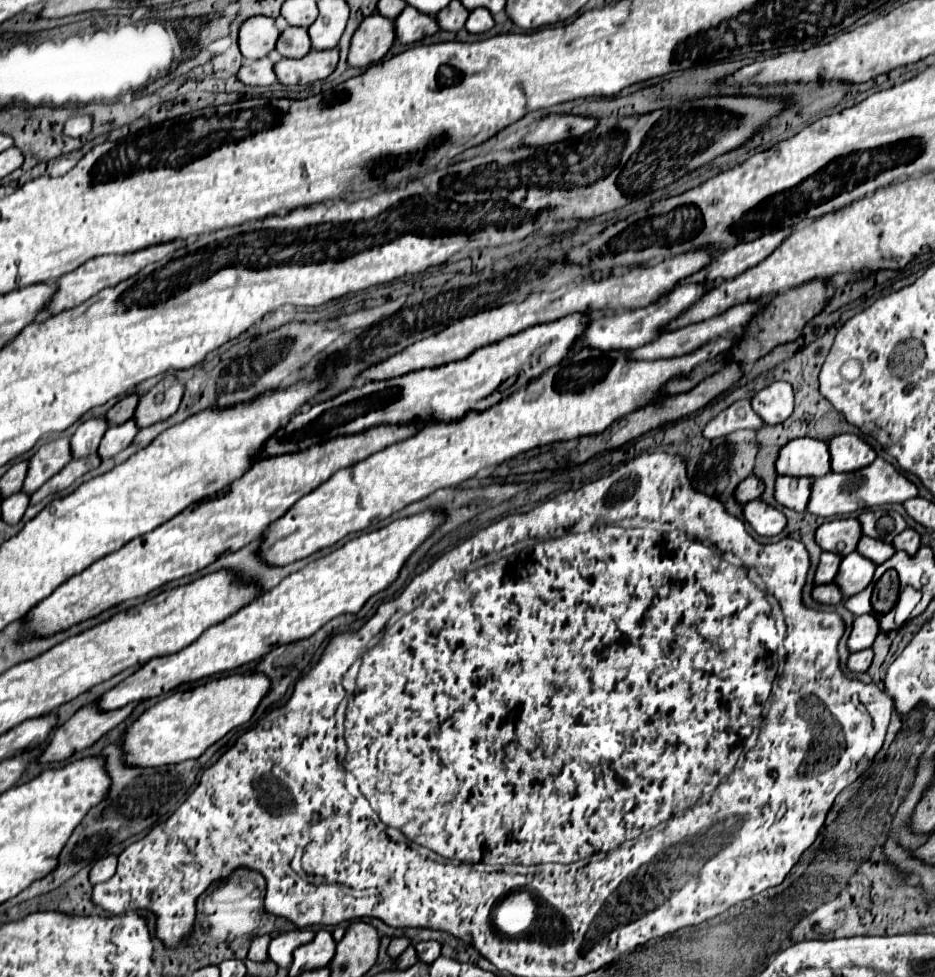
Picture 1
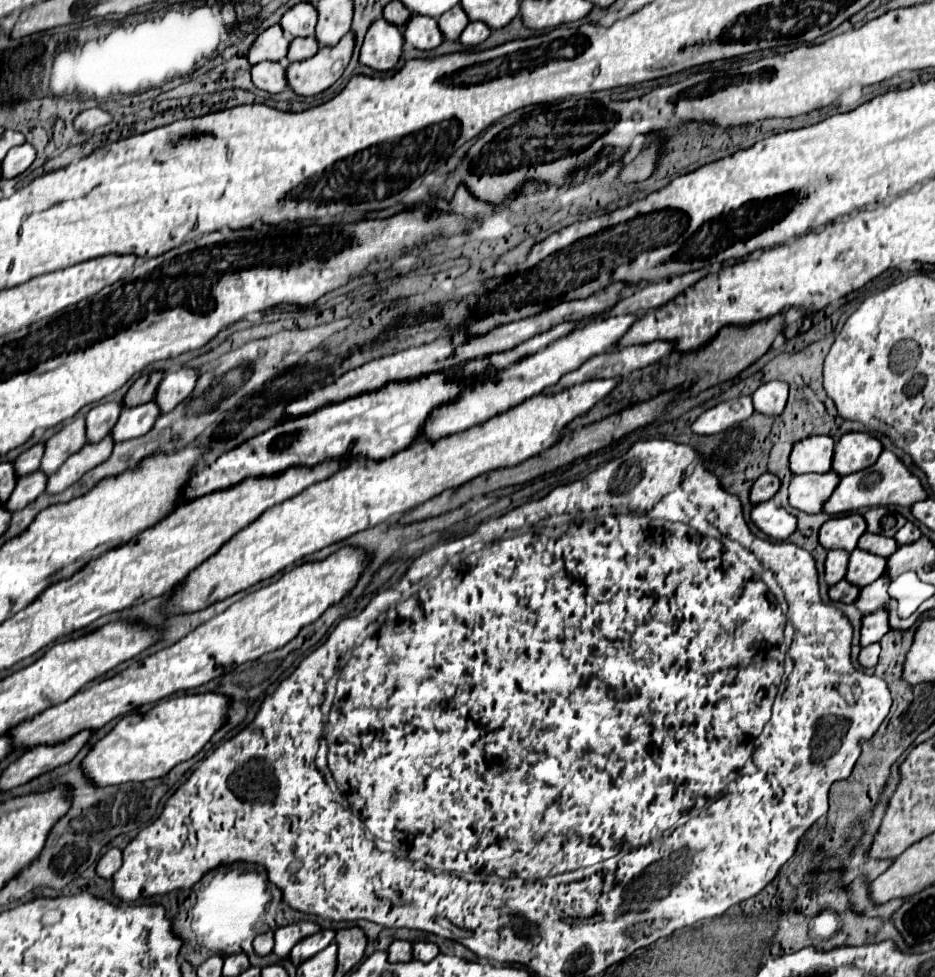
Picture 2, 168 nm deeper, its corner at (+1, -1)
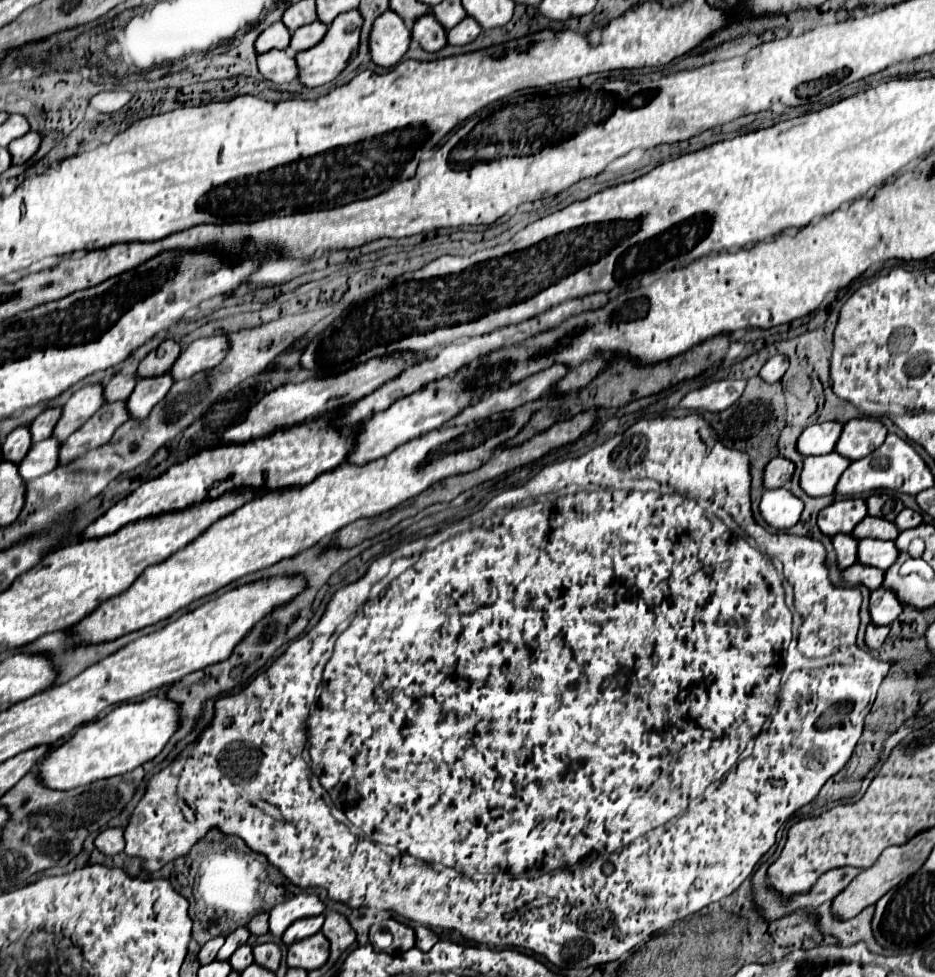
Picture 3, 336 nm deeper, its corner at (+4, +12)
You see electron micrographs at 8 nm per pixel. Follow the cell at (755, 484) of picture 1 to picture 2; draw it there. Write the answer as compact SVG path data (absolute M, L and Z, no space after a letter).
M762 474L754 484L752 484L752 490L750 490L750 502L752 504L760 504L760 502L766 502L770 500L780 488L780 480L772 474Z

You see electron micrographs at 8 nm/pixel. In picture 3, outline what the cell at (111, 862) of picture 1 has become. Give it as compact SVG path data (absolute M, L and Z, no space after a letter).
M109 827L101 831L95 839L97 849L101 849L107 855L117 855L123 851L125 841L123 841L123 827Z

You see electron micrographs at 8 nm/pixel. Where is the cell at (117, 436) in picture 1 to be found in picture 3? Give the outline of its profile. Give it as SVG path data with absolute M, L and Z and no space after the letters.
M171 373L139 379L135 391L127 399L127 409L129 409L131 417L145 419L149 415L149 411L155 407L155 403L159 403L167 395L171 385L173 385Z

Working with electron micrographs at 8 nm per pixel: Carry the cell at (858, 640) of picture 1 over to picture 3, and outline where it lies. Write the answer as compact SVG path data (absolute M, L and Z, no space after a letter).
M879 587L871 593L869 611L871 611L871 621L875 621L879 625L889 625L901 615L903 603L897 599L895 591L891 591L887 587Z

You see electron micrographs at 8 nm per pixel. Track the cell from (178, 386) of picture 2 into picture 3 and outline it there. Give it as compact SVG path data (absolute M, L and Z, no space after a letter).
M215 335L207 339L193 341L175 361L171 367L171 375L175 381L187 379L199 371L217 367L229 351L229 339L227 335Z

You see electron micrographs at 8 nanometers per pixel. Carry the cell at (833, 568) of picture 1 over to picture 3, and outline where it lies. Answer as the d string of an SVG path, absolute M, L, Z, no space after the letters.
M835 535L831 541L837 551L839 569L847 569L853 563L857 563L857 543L859 541L853 535Z

